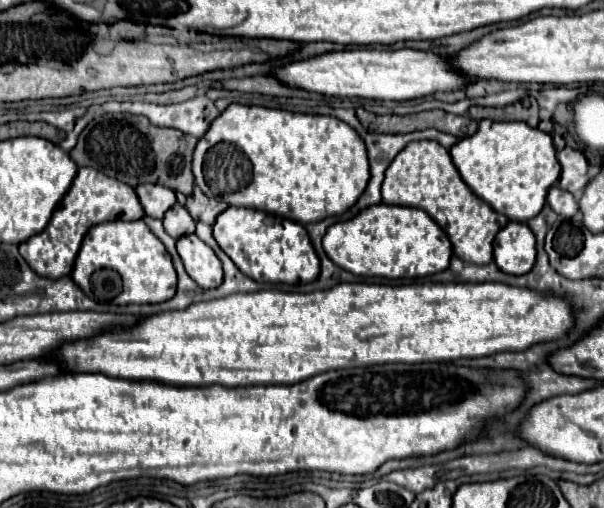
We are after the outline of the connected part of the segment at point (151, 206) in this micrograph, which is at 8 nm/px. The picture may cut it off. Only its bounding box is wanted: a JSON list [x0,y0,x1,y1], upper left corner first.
[136,183,176,219]

